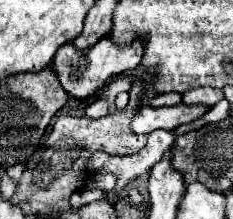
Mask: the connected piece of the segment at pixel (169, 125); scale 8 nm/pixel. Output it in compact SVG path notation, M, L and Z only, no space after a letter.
M176 104L176 106L164 106L164 108L150 108L140 106L134 112L134 118L130 120L130 132L134 134L150 134L158 128L162 130L174 130L180 124L188 124L196 118L200 118L208 106L188 106L188 104Z

